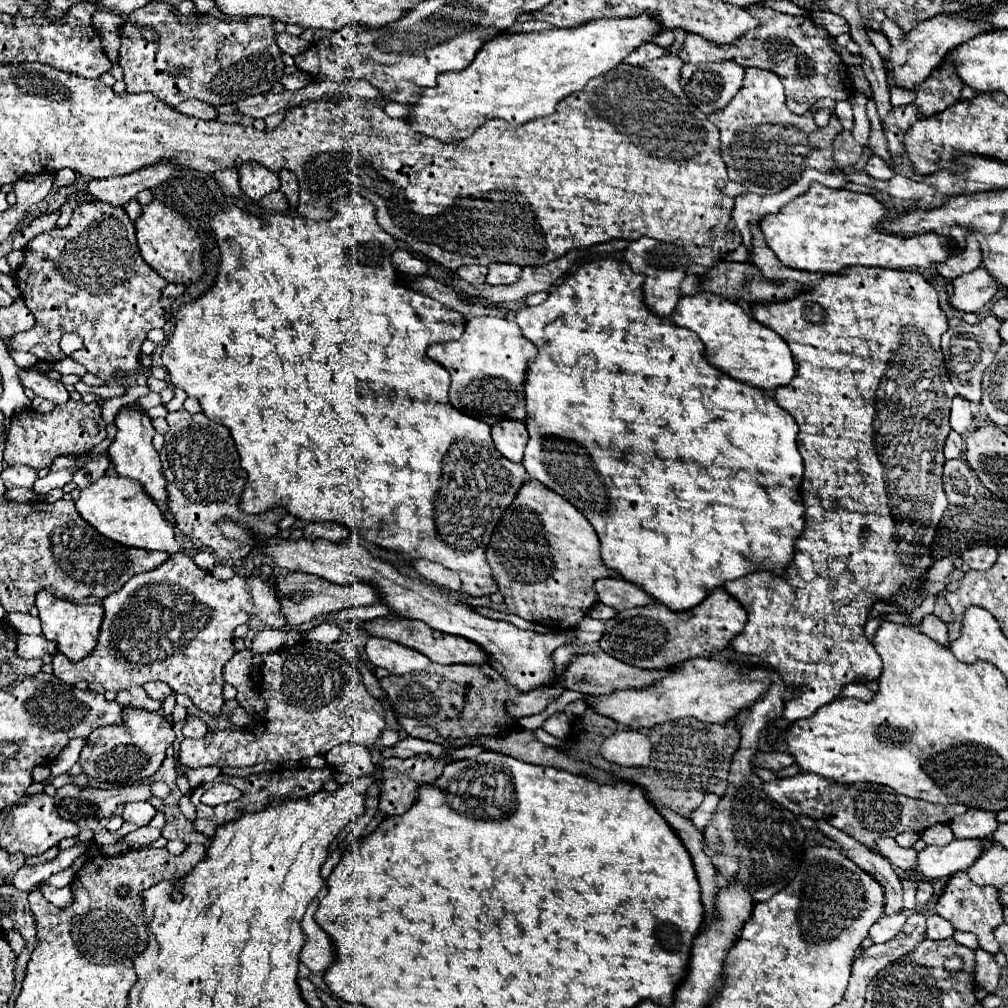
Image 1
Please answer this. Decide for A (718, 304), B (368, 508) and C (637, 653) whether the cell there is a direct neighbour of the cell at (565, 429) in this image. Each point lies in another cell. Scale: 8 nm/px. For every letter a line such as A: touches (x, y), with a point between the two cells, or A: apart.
A: touches (711, 364)
B: touches (525, 469)
C: touches (689, 608)

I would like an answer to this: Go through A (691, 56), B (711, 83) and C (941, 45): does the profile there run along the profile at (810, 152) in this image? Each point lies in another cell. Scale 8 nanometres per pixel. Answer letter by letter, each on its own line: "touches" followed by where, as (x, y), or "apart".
A: touches (783, 89)
B: touches (733, 96)
C: apart

